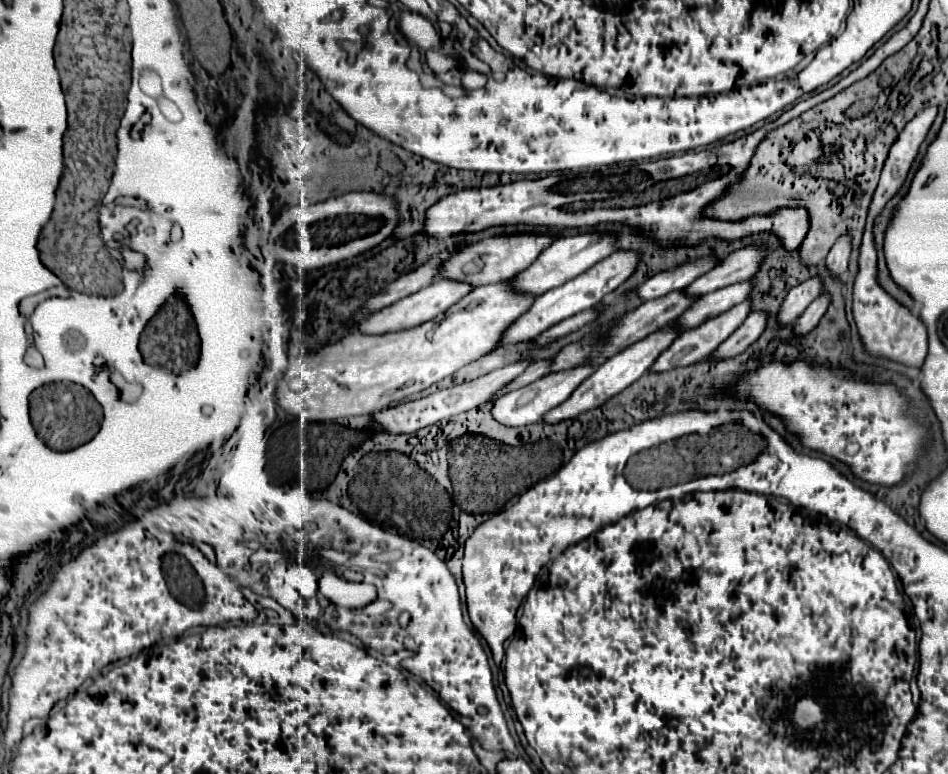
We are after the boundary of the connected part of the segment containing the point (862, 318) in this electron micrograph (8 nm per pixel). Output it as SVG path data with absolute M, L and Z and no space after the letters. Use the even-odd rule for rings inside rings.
M879 189L873 195L873 201L869 205L867 223L863 231L863 241L859 247L859 273L855 277L853 285L853 319L863 343L863 349L869 355L885 357L895 363L903 363L907 367L921 367L923 359L927 355L927 331L925 325L917 315L901 307L893 297L889 297L877 283L877 253L873 247L873 219L879 215L883 205L889 201L893 191Z

